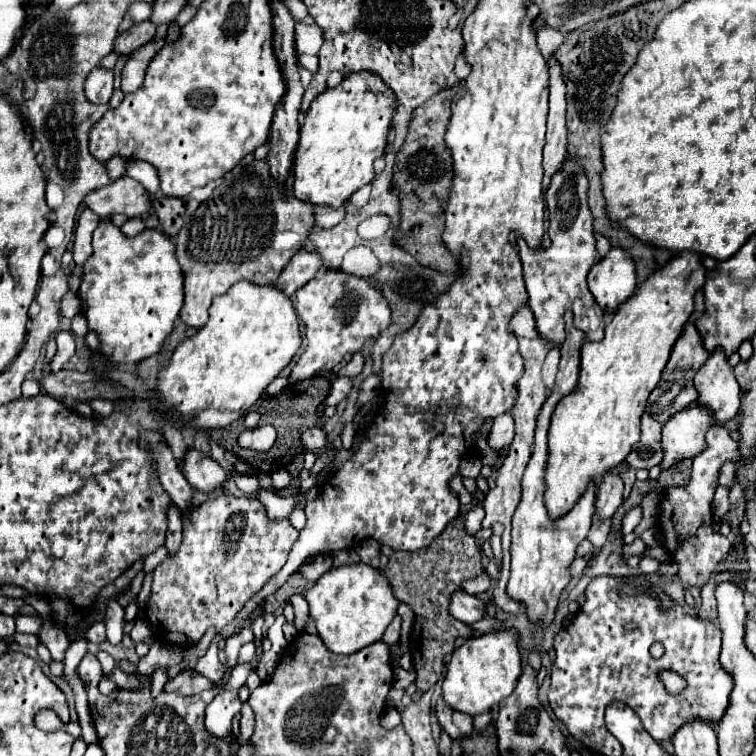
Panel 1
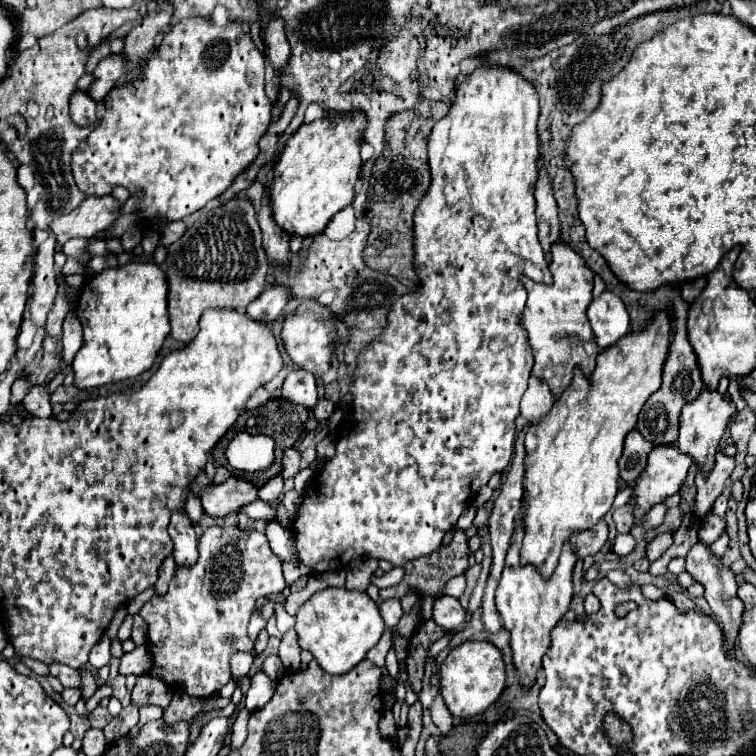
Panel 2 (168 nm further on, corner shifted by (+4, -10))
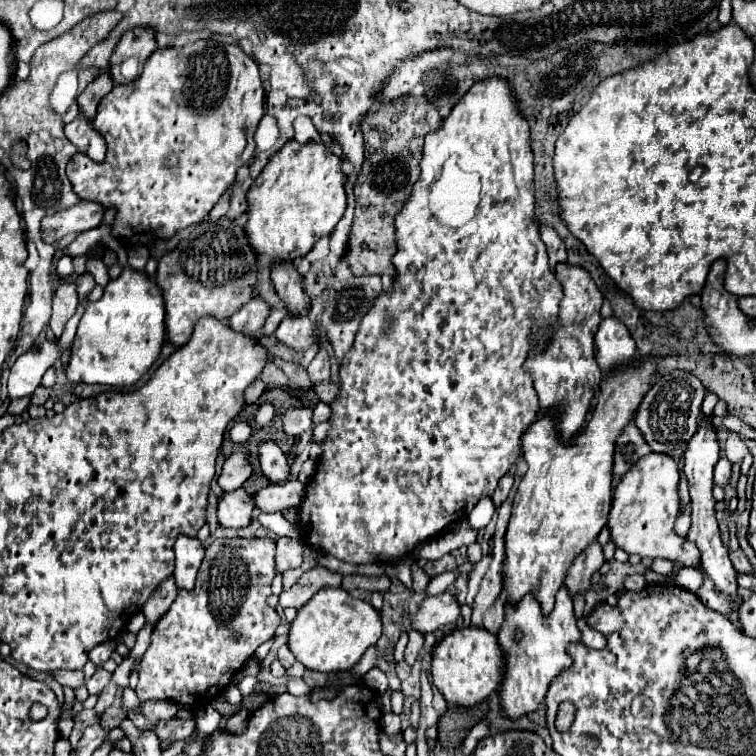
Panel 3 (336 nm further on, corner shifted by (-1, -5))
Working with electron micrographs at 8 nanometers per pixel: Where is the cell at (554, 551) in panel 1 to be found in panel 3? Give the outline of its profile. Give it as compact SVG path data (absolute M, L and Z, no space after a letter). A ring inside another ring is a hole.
M564 586L558 590L556 604L550 614L542 614L542 606L538 606L534 594L526 594L516 604L506 602L506 620L500 628L498 642L506 654L506 674L500 686L500 700L510 718L534 712L544 702L552 678L568 668L572 662L566 654L566 646L570 642L576 642L578 638L580 630L576 626L572 598ZM518 632L522 634L520 640L516 638Z

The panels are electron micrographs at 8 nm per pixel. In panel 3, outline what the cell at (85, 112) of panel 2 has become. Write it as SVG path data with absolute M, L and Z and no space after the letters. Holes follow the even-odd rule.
M80 114L64 126L66 138L70 138L72 144L78 146L80 152L90 156L94 162L102 162L106 156L106 142L100 138L98 130L94 130L94 124L90 118L82 118Z

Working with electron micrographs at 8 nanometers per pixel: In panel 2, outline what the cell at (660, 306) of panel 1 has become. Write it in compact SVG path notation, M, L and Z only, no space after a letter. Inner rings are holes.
M657 315L657 319L649 323L649 331L641 331L641 335L631 333L621 339L617 347L609 347L609 351L599 353L591 383L579 371L575 371L577 379L573 379L571 385L561 393L551 411L539 423L529 425L529 431L525 433L525 509L521 513L525 535L521 547L521 565L533 565L545 579L549 579L557 567L565 541L575 533L595 527L611 509L619 481L617 459L621 457L625 435L635 429L637 415L645 401L661 387L661 371L669 353L669 343L671 317Z

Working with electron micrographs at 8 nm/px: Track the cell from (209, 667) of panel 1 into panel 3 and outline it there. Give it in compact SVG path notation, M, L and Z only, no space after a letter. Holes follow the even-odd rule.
M216 538L202 560L196 576L194 590L180 590L170 610L156 622L152 632L152 644L142 656L140 680L136 694L142 700L174 700L188 710L200 710L210 704L222 688L226 688L232 676L244 668L254 650L274 636L280 624L276 610L264 602L272 594L270 586L276 576L276 540L264 538ZM238 630L240 640L230 642L230 632Z

